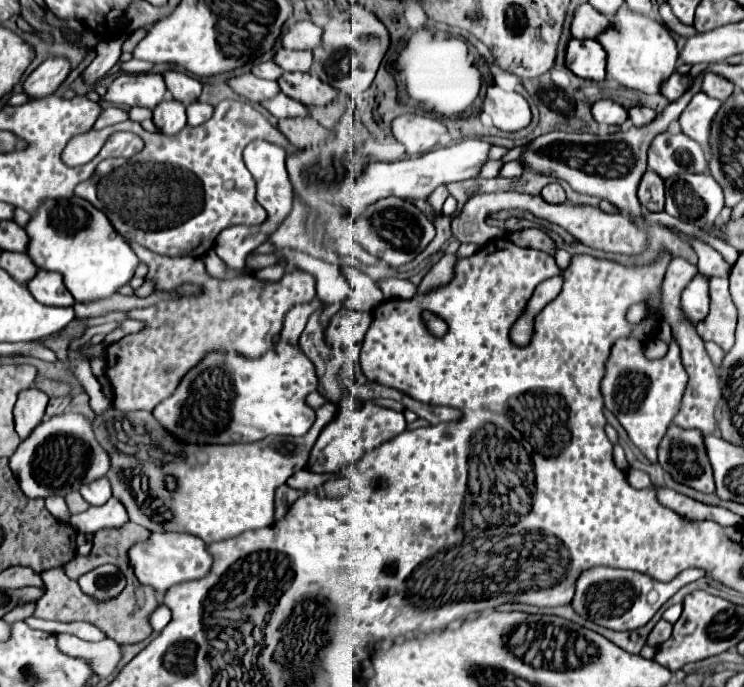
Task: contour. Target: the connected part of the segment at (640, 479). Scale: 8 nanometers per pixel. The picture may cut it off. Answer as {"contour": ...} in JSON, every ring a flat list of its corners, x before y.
{"contour":[[628,468,624,474,626,474,628,484,634,484,634,488,647,488,650,486,650,476,642,470,632,470,632,468]]}

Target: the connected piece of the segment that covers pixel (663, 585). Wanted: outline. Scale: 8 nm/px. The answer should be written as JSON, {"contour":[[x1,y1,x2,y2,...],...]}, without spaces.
{"contour":[[590,568,586,572,580,574,580,578,576,580,576,594,572,598,572,608,586,620,596,622,604,628,610,630,636,630,640,626,644,626,646,622,652,620,652,616,658,612,658,608,672,598,682,586,704,578,706,572,698,570,698,568,690,568,680,572,674,580,670,582,658,582,650,576,642,576,640,572,634,570,620,570,620,568]]}

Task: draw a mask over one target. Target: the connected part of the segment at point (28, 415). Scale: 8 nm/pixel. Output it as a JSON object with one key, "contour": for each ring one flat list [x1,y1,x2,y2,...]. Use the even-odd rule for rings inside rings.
{"contour":[[28,388,18,394,14,406,14,422,16,422,16,432,22,440,42,422,46,404,48,396,38,388]]}

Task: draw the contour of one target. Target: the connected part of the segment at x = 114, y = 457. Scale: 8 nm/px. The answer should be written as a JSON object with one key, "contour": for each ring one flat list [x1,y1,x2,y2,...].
{"contour":[[326,402,316,408,316,424,300,438,266,436,250,444,184,444,178,442,152,412,122,412,108,408,94,416,92,430,102,448,110,456,110,470,106,478,112,484,112,494,122,500,132,522,148,528,150,532,186,532,202,538,206,544,234,538,246,530,258,530,274,522,274,490,282,486,294,472,302,470,308,462,310,448,314,446,320,430,334,418,336,404]]}

